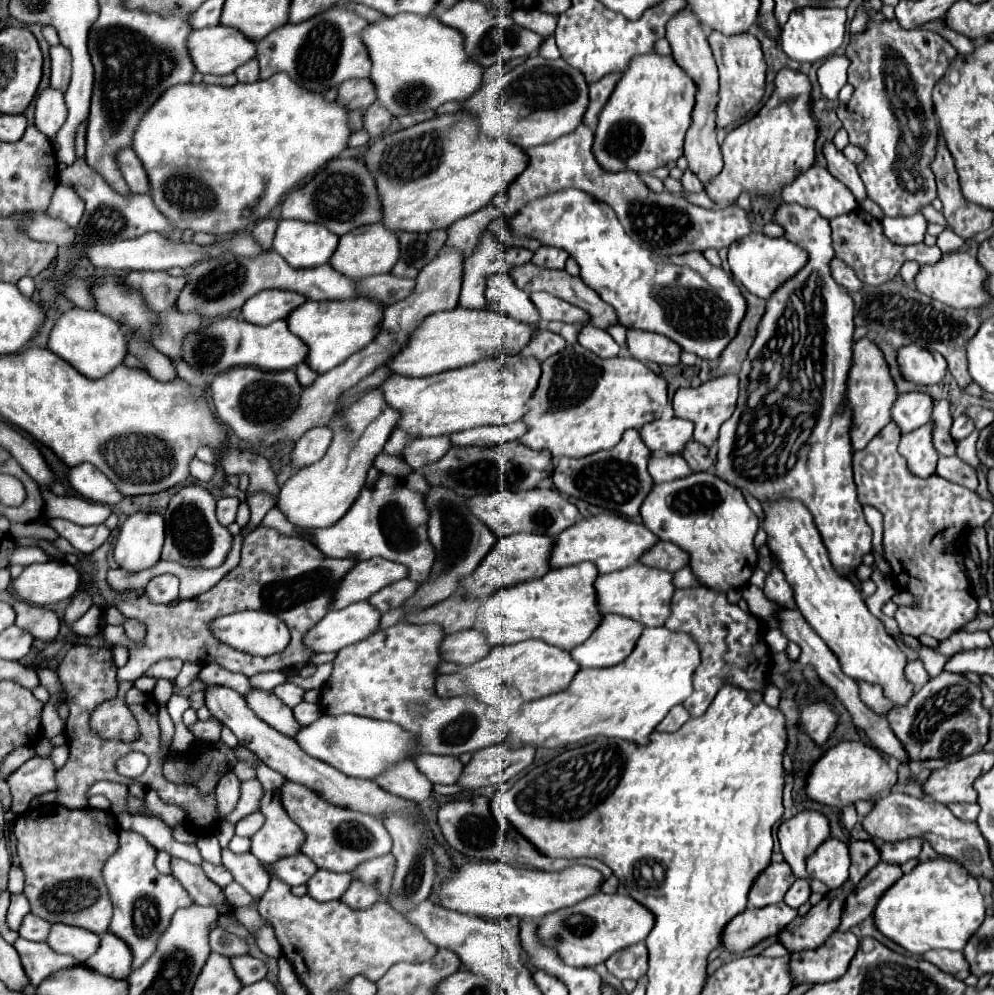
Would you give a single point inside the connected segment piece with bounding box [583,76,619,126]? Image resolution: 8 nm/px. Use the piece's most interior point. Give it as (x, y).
(599, 93)

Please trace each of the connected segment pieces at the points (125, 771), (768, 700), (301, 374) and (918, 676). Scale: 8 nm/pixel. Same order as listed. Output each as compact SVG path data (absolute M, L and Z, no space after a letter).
M129 752L127 756L117 760L117 772L127 778L139 778L147 768L147 758L139 752Z
M770 680L767 682L767 688L764 693L764 702L771 707L778 707L782 691L777 688Z
M299 364L295 370L297 370L297 378L299 378L301 386L305 386L305 388L307 388L307 386L311 386L311 382L315 382L315 378L319 376L319 374L317 374L317 372L313 372L307 364Z
M911 660L905 670L907 670L907 680L911 680L917 688L921 688L927 680L931 680L931 676L927 674L927 670L923 668L923 664L919 660Z

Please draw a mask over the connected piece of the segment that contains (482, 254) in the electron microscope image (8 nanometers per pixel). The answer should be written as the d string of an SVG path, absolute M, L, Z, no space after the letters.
M483 230L477 248L465 260L463 288L459 296L461 308L485 308L485 286L489 276L501 270L503 250L495 232Z

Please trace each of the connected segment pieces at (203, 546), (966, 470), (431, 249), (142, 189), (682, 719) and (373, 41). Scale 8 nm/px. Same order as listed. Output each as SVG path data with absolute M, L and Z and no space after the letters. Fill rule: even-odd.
M183 486L165 510L165 546L161 560L179 562L189 568L217 568L231 550L233 536L215 518L215 498L201 486Z
M939 456L936 473L949 482L957 482L973 492L977 492L978 478L973 466L963 462L959 456Z
M401 232L399 234L399 244L401 244L401 258L421 270L427 262L435 258L439 248L445 244L447 232L427 232L427 234L409 234Z
M125 148L117 154L117 160L119 160L121 172L123 172L123 178L129 186L129 190L135 194L149 194L151 184L149 184L147 172L145 172L141 160L137 158L137 154L131 148Z
M675 706L675 708L671 708L671 712L665 716L665 720L659 722L657 730L659 730L659 732L675 732L675 730L681 728L687 720L689 720L689 712L687 712L683 706Z
M397 14L381 22L373 22L363 30L363 42L367 44L373 68L371 80L377 88L377 100L393 114L403 116L411 110L435 110L445 102L463 102L467 100L481 84L485 68L475 64L463 48L463 36L459 30L441 24L435 16L415 16L415 14ZM411 94L419 94L419 100L411 104Z

